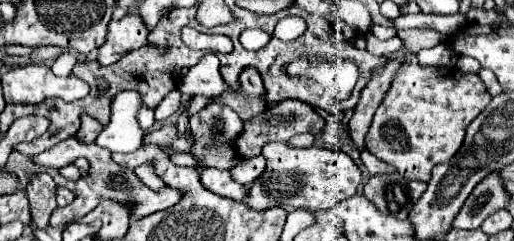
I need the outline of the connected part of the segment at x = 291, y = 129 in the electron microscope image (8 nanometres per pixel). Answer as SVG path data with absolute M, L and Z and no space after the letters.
M283 100L283 102L277 102L275 106L263 110L261 114L253 116L251 120L247 120L243 126L243 132L233 140L233 148L235 148L237 156L253 158L253 156L261 154L261 148L267 142L273 142L273 140L289 142L289 138L293 138L297 134L305 134L305 132L319 134L319 132L323 132L323 128L325 128L325 120L309 104L305 104L301 100Z

